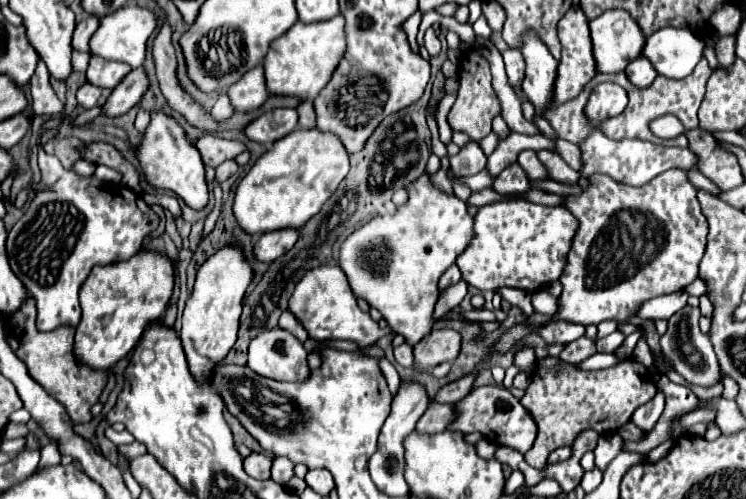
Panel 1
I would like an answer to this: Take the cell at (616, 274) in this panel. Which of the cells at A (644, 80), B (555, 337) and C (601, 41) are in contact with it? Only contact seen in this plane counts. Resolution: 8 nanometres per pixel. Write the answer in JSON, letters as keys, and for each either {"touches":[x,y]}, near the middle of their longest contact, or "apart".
{"A":"apart","B":{"touches":[564,320]},"C":"apart"}

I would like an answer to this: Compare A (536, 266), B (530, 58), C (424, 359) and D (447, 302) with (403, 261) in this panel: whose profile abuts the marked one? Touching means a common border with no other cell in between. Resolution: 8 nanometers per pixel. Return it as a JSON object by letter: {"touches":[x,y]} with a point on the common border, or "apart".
{"A":{"touches":[469,240]},"B":"apart","C":{"touches":[421,338]},"D":{"touches":[434,307]}}

